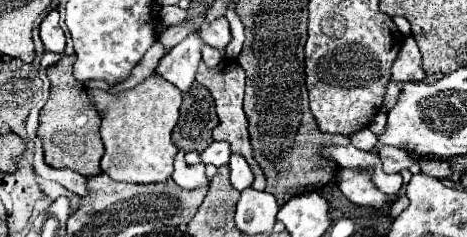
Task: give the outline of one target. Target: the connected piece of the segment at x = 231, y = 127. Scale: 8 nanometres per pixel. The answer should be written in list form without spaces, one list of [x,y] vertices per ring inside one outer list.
[[[222,60],[216,68],[208,68],[204,62],[198,66],[196,72],[196,80],[206,86],[212,92],[212,98],[216,102],[216,114],[220,118],[220,124],[214,128],[214,140],[224,140],[230,144],[232,154],[240,154],[246,158],[248,166],[254,172],[254,182],[252,188],[254,190],[264,190],[266,186],[266,178],[262,176],[262,170],[258,168],[258,162],[252,158],[252,146],[250,146],[250,138],[248,138],[248,122],[242,110],[242,98],[244,98],[244,72],[242,68],[236,64],[236,60]]]

